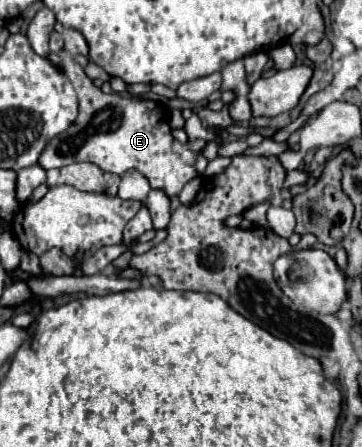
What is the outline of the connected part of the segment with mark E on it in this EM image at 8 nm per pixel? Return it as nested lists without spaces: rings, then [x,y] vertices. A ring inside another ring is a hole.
[[[71,58],[65,62],[65,72],[79,96],[79,116],[69,130],[49,140],[39,158],[43,168],[49,170],[73,162],[93,162],[101,170],[113,174],[139,170],[151,182],[153,190],[163,190],[169,198],[177,196],[181,188],[195,178],[195,168],[185,164],[171,146],[173,136],[163,104],[149,98],[121,96],[117,92],[105,94]]]

